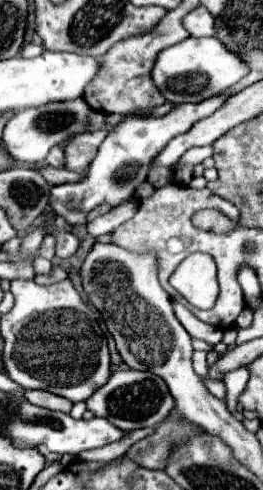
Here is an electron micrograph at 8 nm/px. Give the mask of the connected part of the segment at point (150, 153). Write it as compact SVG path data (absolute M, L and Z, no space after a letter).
M210 97L202 103L182 103L176 105L168 115L162 117L126 117L116 125L108 127L108 135L102 141L96 159L90 165L90 173L80 183L56 185L50 191L50 207L56 215L60 215L70 227L84 227L86 215L98 207L100 203L120 205L134 195L136 187L142 185L148 177L152 159L164 149L164 145L176 137L186 133L196 121L212 115L226 99Z

